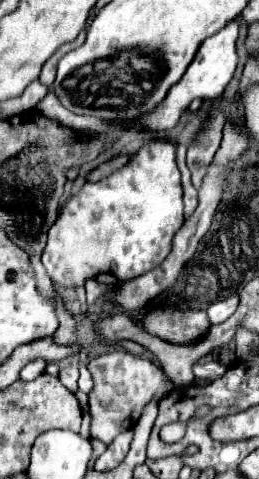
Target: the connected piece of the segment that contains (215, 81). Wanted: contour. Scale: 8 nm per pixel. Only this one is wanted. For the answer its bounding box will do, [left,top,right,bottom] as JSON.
[147,18,239,128]

